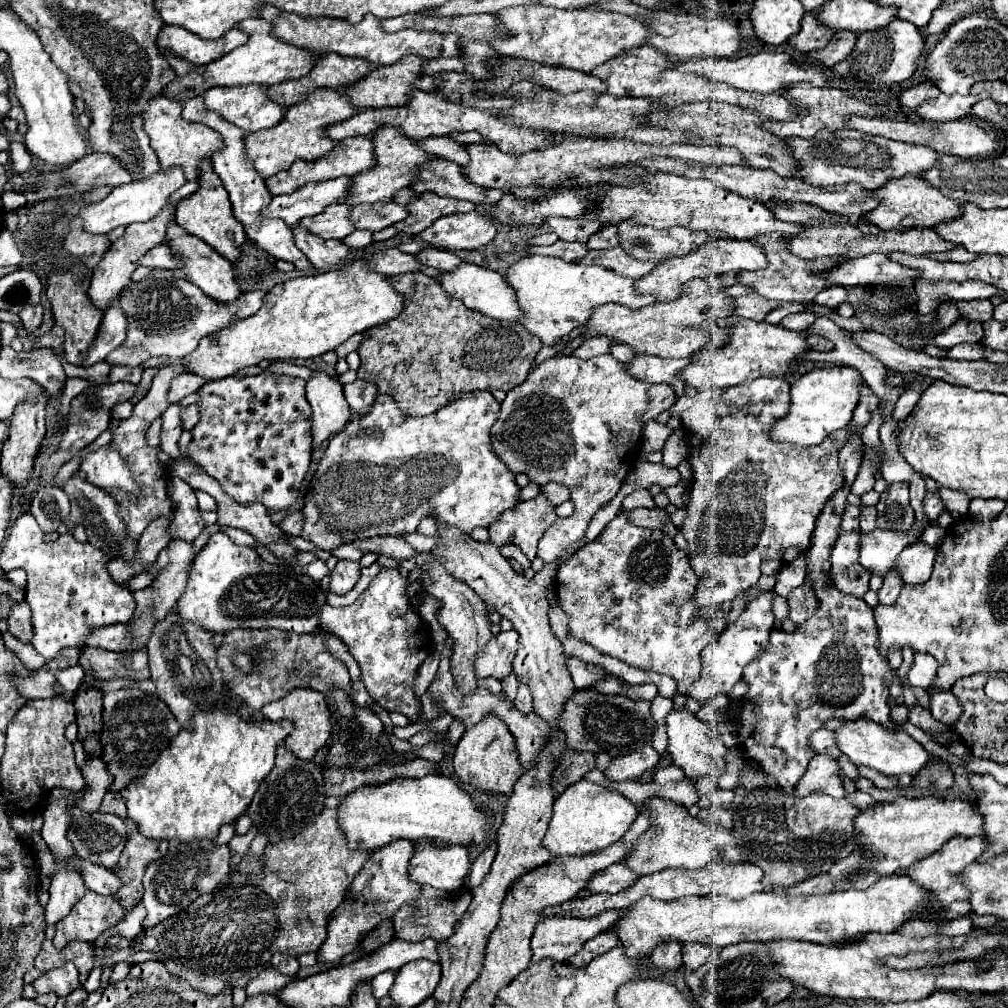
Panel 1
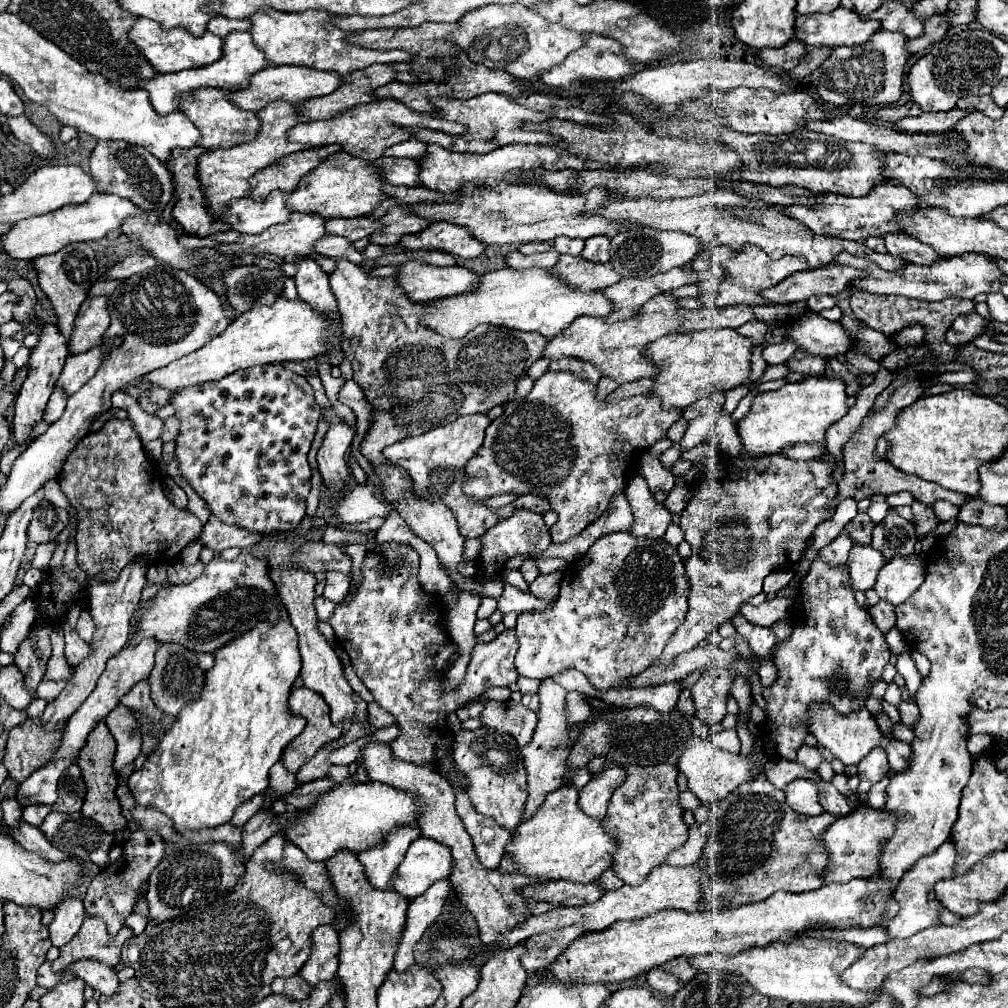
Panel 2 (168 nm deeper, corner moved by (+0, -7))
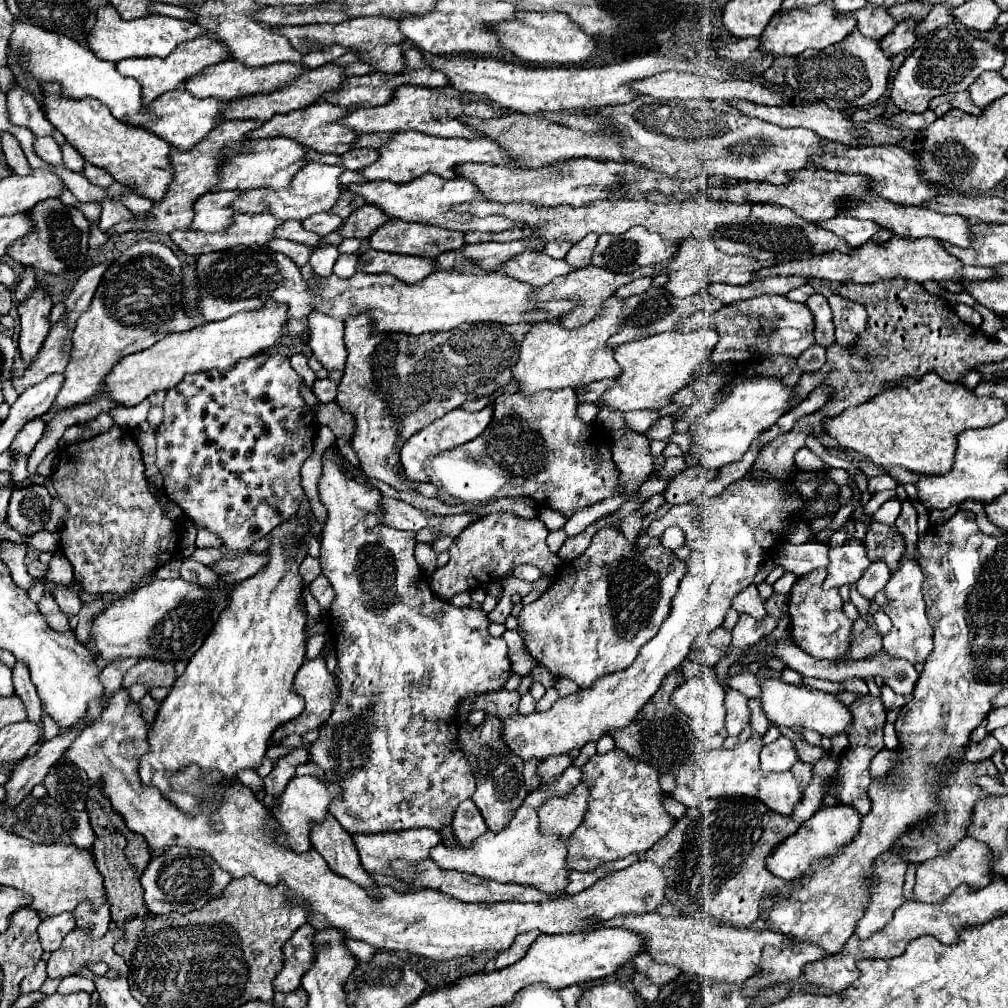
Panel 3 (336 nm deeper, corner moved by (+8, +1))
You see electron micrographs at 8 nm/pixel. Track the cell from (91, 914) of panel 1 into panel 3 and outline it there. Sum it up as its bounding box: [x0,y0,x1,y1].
[48,928,128,978]

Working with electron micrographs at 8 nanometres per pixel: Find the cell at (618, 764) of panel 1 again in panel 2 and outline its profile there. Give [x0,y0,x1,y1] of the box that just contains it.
[580,764,628,818]

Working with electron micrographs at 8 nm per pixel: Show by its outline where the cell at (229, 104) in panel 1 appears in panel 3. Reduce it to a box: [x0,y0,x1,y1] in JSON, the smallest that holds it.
[146,88,224,150]

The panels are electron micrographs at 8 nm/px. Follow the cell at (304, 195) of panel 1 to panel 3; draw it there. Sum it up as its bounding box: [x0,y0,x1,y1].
[190,192,238,232]

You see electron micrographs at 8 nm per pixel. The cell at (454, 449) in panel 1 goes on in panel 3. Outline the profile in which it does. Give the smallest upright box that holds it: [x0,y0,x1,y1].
[400,406,494,482]

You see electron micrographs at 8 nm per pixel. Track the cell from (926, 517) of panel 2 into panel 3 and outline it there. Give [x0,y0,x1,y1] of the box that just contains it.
[896,500,918,562]

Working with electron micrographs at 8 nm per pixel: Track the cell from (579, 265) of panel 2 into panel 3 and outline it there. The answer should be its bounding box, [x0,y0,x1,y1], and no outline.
[496,250,572,286]

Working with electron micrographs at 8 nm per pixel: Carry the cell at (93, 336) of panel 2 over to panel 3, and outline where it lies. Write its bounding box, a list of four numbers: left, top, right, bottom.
[12,320,68,394]

